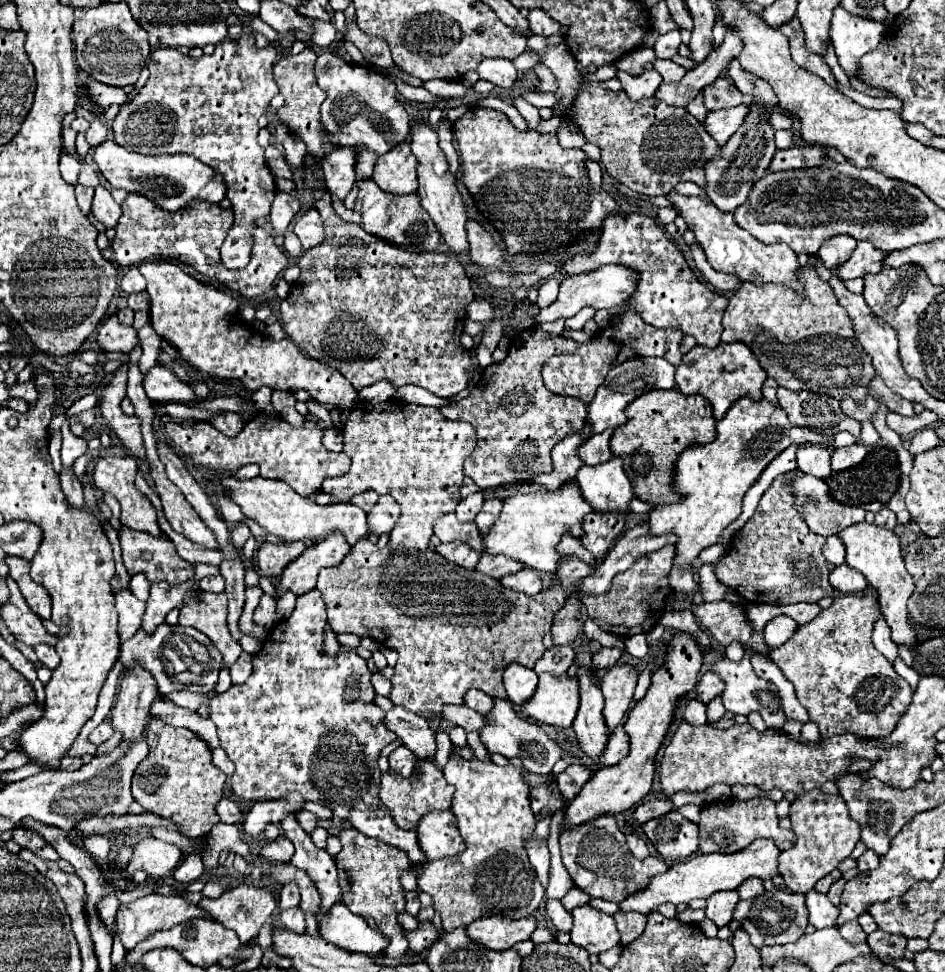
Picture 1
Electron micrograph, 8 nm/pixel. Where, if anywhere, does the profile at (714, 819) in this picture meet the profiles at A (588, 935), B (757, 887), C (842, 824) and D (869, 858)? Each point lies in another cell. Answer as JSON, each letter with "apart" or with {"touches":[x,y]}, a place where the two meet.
{"A":"apart","B":"apart","C":{"touches":[794,833]},"D":"apart"}

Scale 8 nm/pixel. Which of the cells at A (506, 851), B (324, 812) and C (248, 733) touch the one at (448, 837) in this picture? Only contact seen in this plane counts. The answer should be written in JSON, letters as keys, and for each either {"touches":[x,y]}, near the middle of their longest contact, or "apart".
{"A":{"touches":[461,838]},"B":"apart","C":{"touches":[419,845]}}

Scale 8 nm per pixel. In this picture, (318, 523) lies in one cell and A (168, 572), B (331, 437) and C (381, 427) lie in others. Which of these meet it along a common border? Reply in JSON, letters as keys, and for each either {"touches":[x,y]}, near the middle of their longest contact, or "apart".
{"A":"apart","B":"apart","C":{"touches":[341,501]}}

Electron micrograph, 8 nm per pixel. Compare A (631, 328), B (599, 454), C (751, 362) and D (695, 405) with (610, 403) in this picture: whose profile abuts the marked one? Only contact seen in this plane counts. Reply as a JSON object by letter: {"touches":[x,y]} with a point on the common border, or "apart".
{"A":{"touches":[626,360]},"B":{"touches":[603,431]},"C":{"touches":[674,376]},"D":{"touches":[636,398]}}

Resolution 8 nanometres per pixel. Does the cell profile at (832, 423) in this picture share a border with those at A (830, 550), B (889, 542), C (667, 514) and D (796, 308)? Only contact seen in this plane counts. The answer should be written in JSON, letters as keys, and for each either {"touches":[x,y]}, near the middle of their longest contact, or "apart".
{"A":"apart","B":"apart","C":{"touches":[800,426]},"D":{"touches":[811,390]}}

